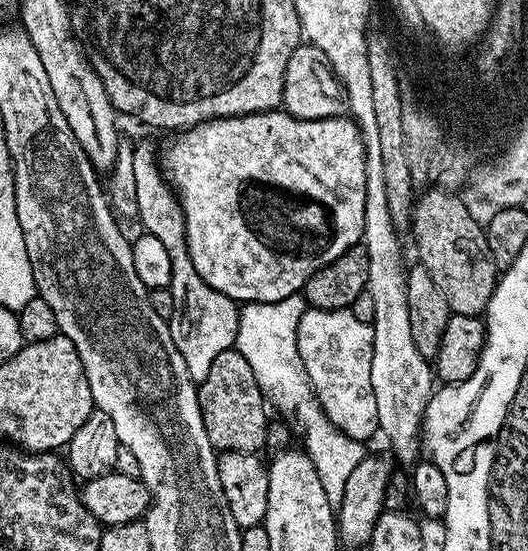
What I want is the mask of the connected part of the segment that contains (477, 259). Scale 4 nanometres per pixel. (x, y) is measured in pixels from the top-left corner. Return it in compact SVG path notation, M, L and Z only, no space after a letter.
M442 186L424 190L413 204L409 234L415 238L418 262L445 293L452 312L482 316L493 297L500 272L491 257L484 224L471 216L470 209L457 196L454 190Z

